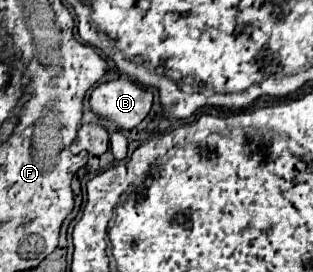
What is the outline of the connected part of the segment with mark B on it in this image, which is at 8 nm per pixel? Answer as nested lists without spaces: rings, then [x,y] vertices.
[[[126,76],[100,84],[92,96],[90,106],[100,120],[110,120],[124,130],[136,128],[152,108],[152,92],[140,88]]]

